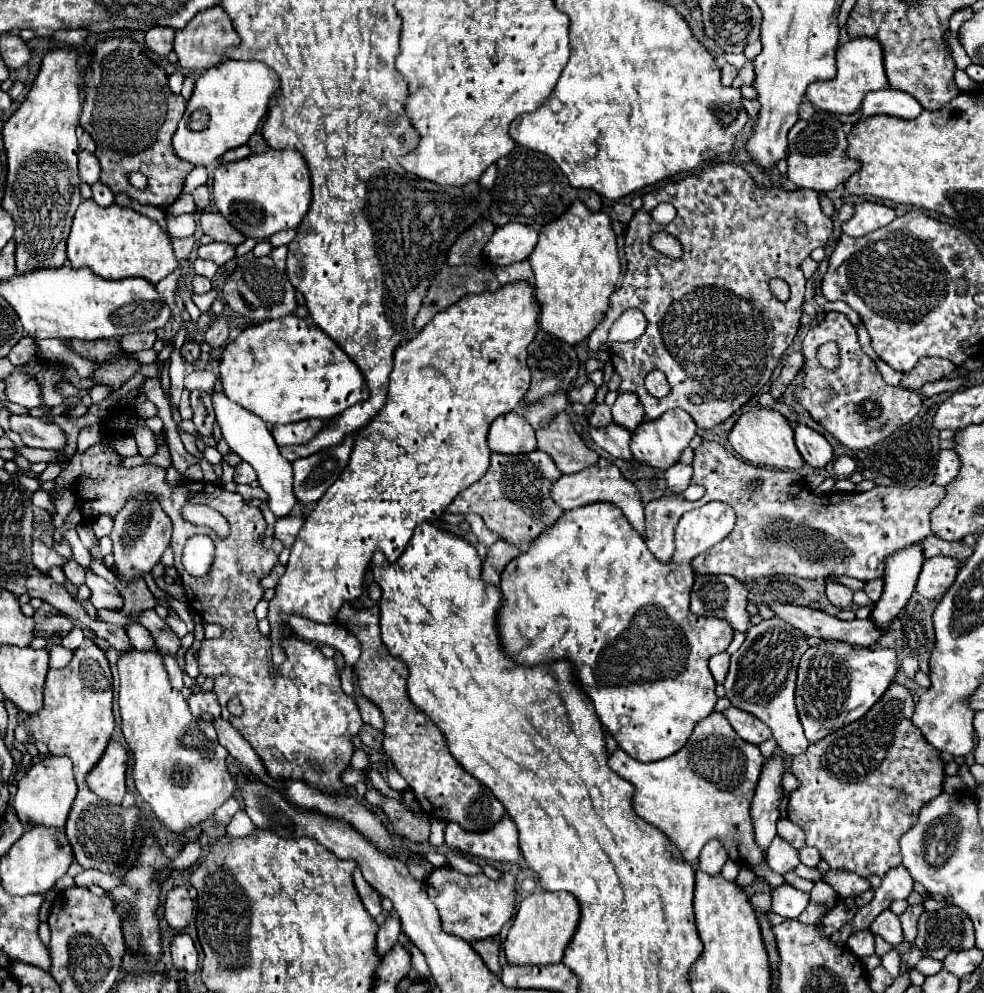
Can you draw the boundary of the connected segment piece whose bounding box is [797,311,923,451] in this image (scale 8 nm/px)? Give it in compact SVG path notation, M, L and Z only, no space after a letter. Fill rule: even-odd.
M827 313L823 323L811 329L803 341L805 355L805 371L807 377L799 387L797 399L811 413L811 417L821 423L839 443L849 449L867 449L909 423L921 409L921 395L917 391L909 391L905 387L891 387L883 381L875 363L861 351L857 341L855 325L843 313ZM823 343L837 343L841 365L833 371L825 369L817 361L817 349Z

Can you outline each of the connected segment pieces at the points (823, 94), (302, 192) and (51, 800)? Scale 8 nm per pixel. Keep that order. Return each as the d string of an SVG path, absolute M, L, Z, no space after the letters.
M857 37L857 39L849 39L847 43L837 47L837 75L831 81L811 83L805 91L805 97L817 109L849 115L861 105L865 93L885 89L887 85L889 83L887 83L887 75L885 75L885 67L883 67L881 43L871 37L869 39Z
M267 149L233 163L221 163L213 175L213 197L219 213L245 237L269 239L283 229L297 229L311 205L311 173L295 149Z
M45 757L39 763L35 763L17 783L13 807L21 823L63 829L75 795L77 795L77 781L73 777L73 765L69 757Z

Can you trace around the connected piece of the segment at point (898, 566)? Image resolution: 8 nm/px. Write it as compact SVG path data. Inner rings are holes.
M921 545L907 547L899 553L893 553L887 559L887 567L883 575L885 589L879 603L875 603L871 615L871 619L881 629L887 629L887 625L901 613L905 603L909 601L911 593L915 591L915 581L921 571L921 565L923 565Z

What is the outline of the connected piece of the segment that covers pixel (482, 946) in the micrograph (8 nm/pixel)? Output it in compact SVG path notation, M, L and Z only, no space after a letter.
M483 939L483 941L473 941L473 949L481 955L485 965L491 969L491 973L499 975L499 939Z

